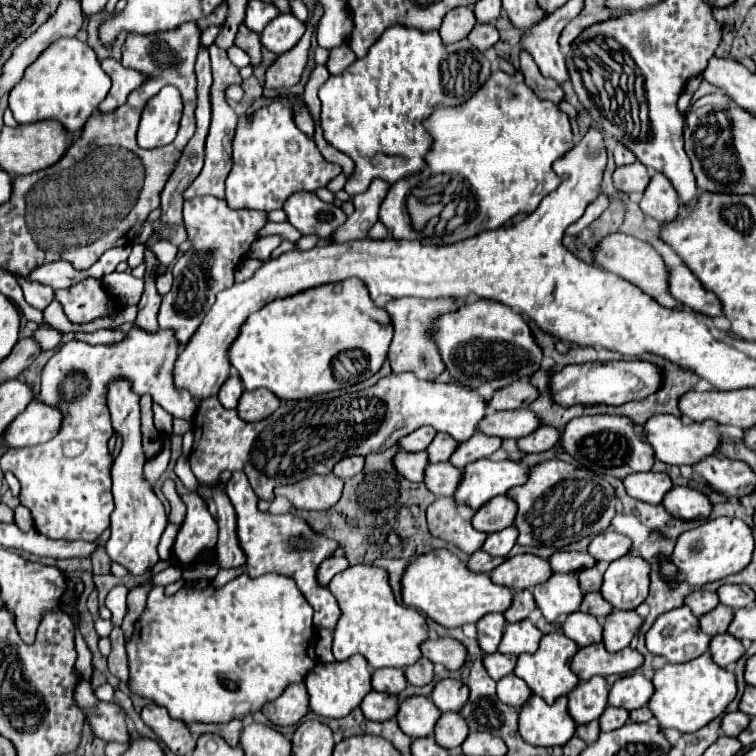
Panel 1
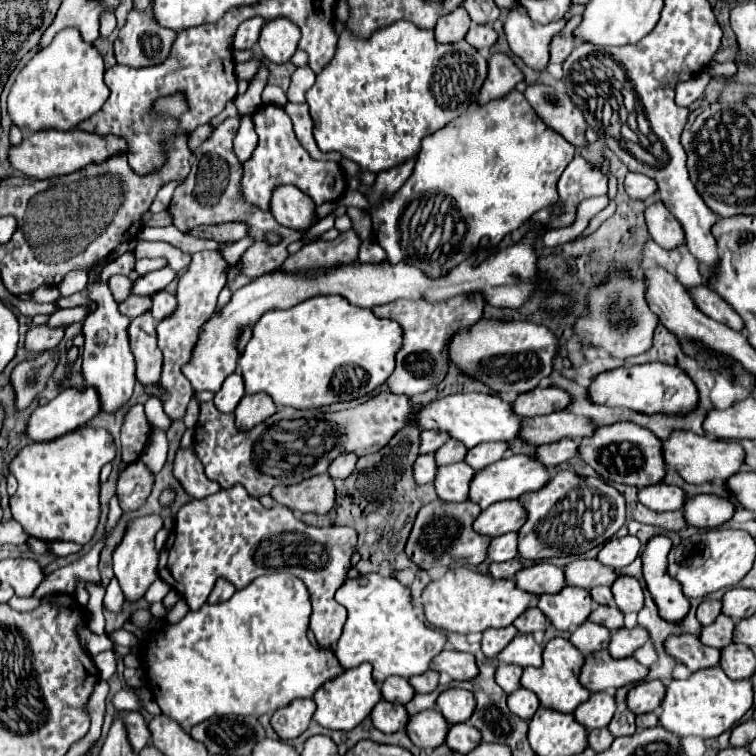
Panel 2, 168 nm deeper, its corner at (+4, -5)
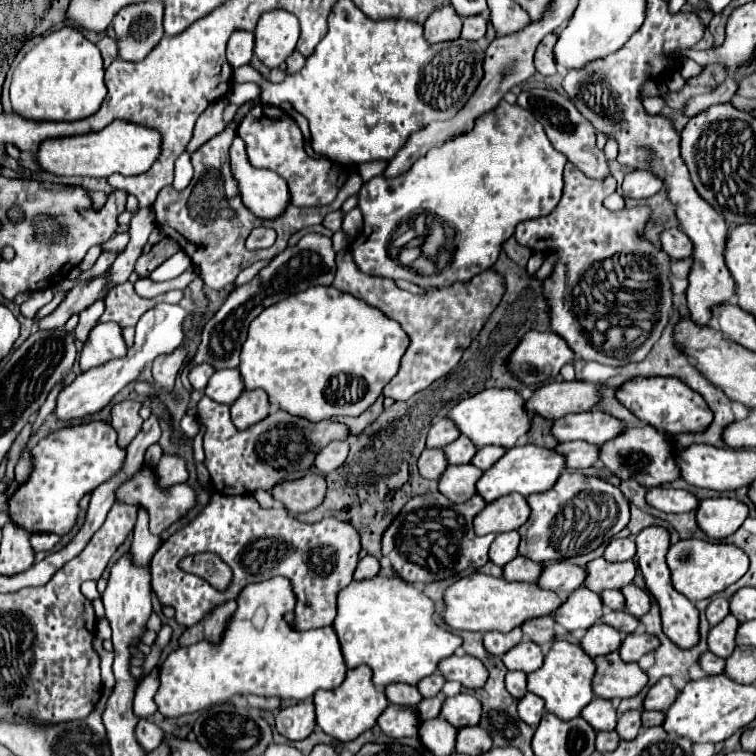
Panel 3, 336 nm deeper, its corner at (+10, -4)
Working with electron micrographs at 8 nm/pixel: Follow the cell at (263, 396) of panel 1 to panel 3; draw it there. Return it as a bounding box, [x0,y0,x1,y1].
[231,389,269,429]

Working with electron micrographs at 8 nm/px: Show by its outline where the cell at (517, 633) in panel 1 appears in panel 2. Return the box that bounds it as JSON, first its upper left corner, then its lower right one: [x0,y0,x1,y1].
[497,634,543,666]

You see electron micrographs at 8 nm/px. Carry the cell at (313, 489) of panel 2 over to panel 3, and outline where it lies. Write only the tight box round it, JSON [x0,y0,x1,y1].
[271,471,327,513]

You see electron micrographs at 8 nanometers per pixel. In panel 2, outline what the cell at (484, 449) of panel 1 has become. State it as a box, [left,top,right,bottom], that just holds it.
[465,442,509,470]

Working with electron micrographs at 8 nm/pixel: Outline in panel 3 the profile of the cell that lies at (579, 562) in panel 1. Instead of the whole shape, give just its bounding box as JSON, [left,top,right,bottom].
[585,557,635,593]

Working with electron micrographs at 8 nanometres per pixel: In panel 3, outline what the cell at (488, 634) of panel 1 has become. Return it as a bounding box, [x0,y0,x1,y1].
[483,627,523,657]

